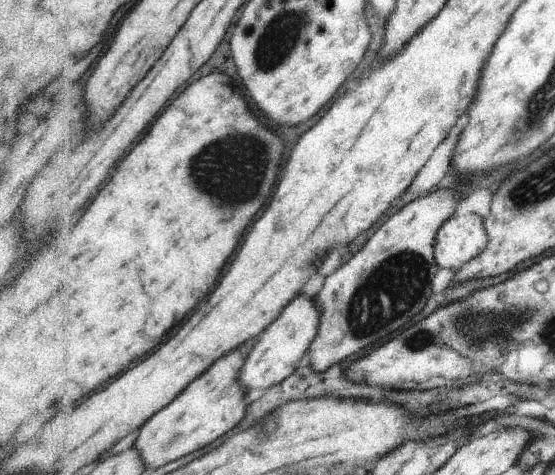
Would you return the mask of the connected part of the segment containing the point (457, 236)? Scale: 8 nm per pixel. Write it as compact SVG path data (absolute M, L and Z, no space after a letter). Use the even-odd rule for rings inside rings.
M478 213L451 218L438 231L434 260L439 268L456 271L480 255L489 240L485 222Z

